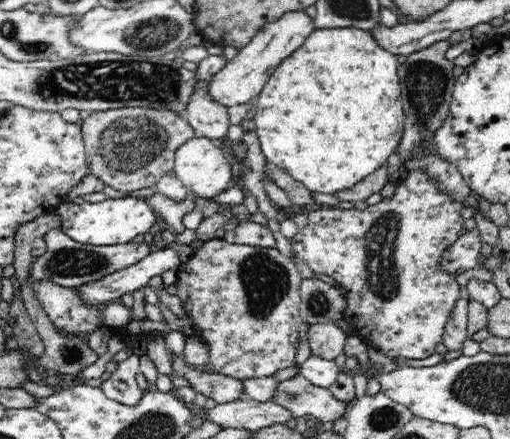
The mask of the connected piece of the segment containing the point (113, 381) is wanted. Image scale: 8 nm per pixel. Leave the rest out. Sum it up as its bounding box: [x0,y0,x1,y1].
[100,354,143,406]

